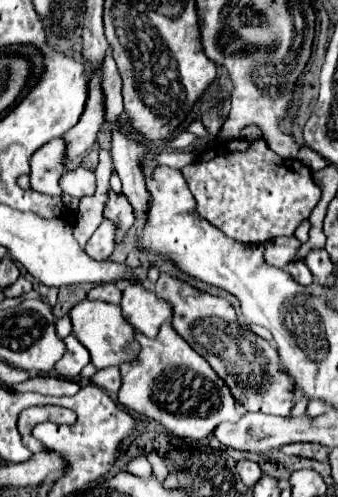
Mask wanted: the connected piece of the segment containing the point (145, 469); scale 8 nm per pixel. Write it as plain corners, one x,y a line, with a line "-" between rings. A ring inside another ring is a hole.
140,456
133,459
127,465
127,471
135,476
148,476
153,473
151,464
147,461
145,456

